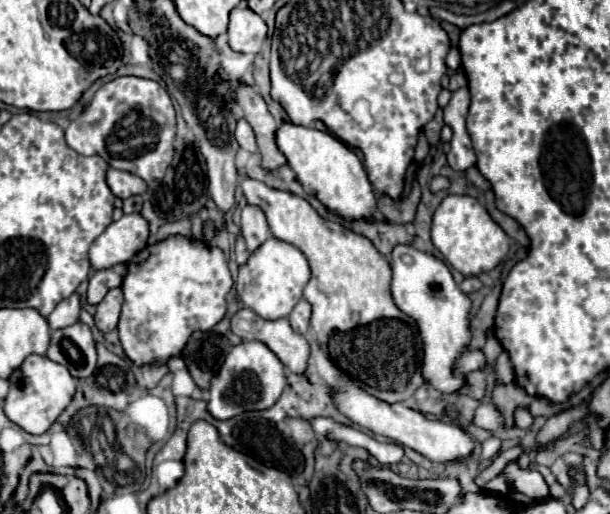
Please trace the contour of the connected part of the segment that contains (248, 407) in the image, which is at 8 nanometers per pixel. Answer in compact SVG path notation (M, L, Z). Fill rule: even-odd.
M243 341L229 351L223 367L213 377L207 409L215 419L231 419L245 411L263 411L275 405L285 385L287 371L277 355L261 341Z

